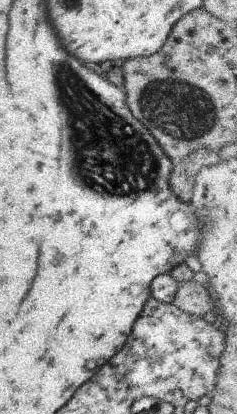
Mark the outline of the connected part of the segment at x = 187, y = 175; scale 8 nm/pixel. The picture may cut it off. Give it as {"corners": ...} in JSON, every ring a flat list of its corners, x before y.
{"corners":[[196,150,179,164,172,165,168,178,168,187,172,195,182,203,189,204,197,173,202,168,218,165,220,162,218,154]]}

